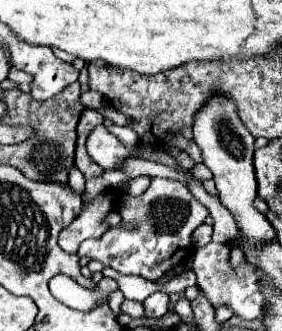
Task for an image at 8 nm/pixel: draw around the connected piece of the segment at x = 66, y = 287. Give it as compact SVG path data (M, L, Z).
M55 275L49 281L49 289L51 289L53 297L59 299L67 307L87 312L93 307L99 307L109 301L109 295L117 289L117 281L103 277L93 289L86 289L79 283L75 283L71 277Z

